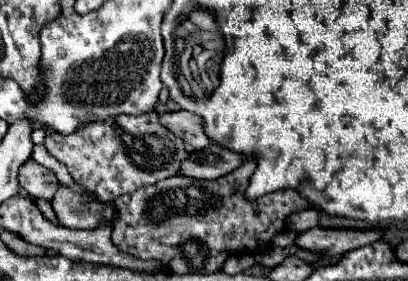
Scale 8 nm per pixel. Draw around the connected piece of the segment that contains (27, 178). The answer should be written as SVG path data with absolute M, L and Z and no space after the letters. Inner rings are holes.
M33 159L25 161L19 169L19 185L35 199L45 199L45 201L51 201L53 195L57 193L57 187L59 187L59 181L57 177L41 167L39 163L35 163Z

